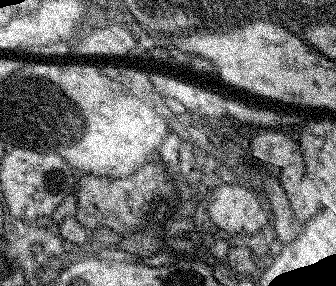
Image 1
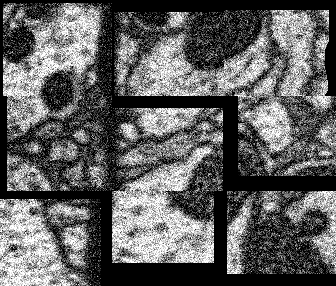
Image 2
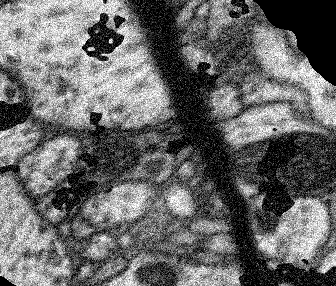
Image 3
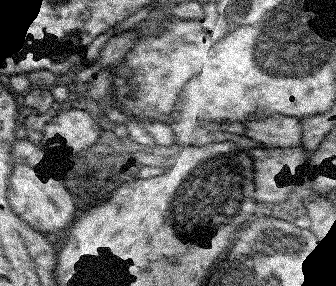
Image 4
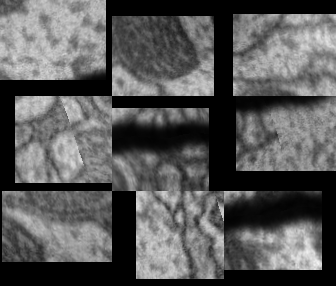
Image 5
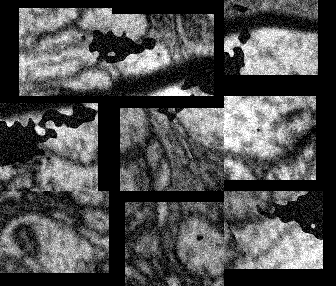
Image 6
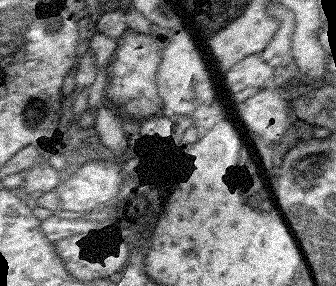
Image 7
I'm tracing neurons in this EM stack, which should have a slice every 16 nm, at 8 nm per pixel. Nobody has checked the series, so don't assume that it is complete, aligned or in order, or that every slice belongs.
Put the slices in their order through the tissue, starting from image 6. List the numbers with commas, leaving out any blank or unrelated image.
6, 4, 1, 2, 5, 3, 7

